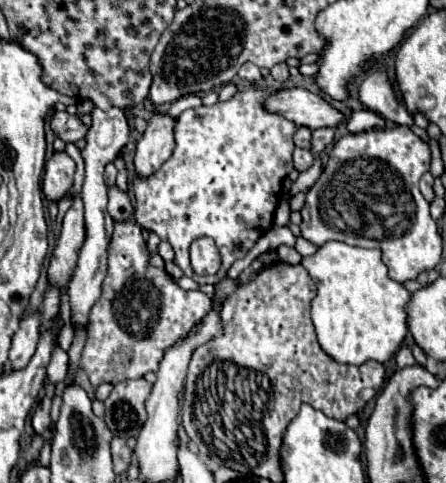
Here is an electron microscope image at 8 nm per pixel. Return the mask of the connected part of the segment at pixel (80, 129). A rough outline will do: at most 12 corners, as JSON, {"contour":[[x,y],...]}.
{"contour":[[56,111],[50,127],[64,143],[84,139],[88,127],[78,115]]}

